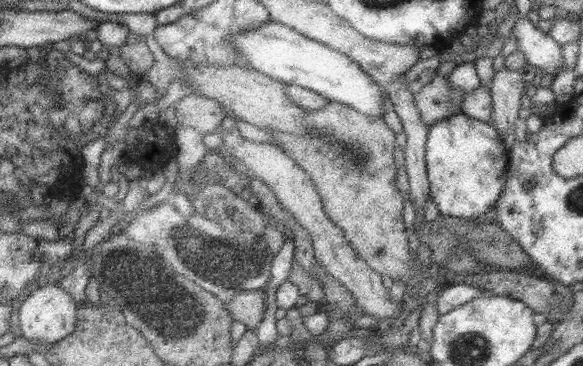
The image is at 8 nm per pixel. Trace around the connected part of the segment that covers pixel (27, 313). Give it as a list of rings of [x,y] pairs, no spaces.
[[[60,280],[34,289],[20,304],[19,324],[22,334],[35,343],[56,344],[75,330],[78,322],[78,304],[70,294],[60,289]]]

